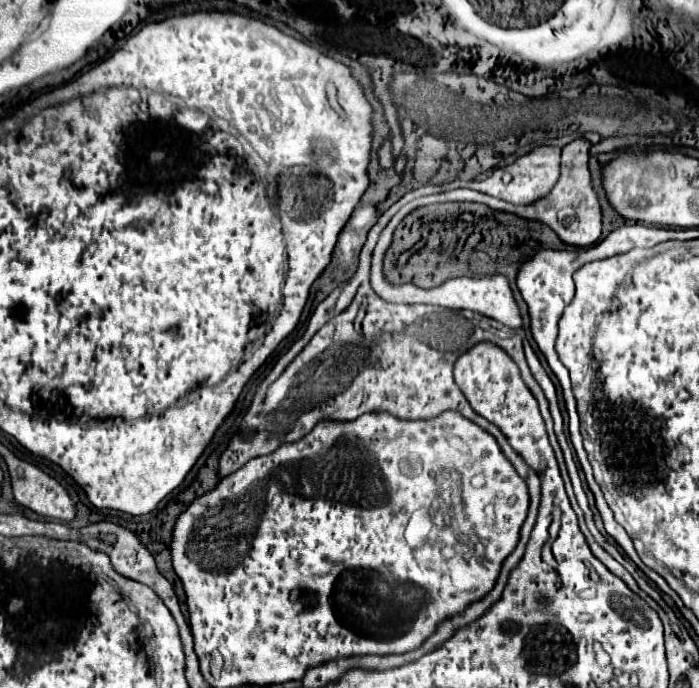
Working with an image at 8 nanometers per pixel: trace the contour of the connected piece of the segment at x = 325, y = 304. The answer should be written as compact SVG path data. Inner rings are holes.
M393 204L389 210L381 214L379 222L371 228L367 236L367 242L361 250L359 270L357 270L357 274L361 274L361 286L359 280L353 278L341 284L339 288L335 288L311 314L304 335L279 357L268 376L259 385L269 386L267 396L263 400L263 408L259 416L255 416L253 420L249 420L248 409L241 423L241 426L247 430L255 430L255 432L251 436L235 436L231 440L229 448L219 456L217 476L219 480L223 480L235 470L239 470L243 464L247 464L251 458L271 454L283 442L297 442L323 420L351 422L367 412L389 412L399 420L431 420L447 410L453 410L469 418L471 422L479 424L491 436L495 436L501 452L515 466L517 474L527 482L531 504L529 504L527 520L521 528L521 538L517 542L521 544L521 550L525 550L531 524L535 520L537 506L539 506L539 478L535 470L527 468L527 464L511 450L511 446L507 446L507 440L503 438L499 428L491 426L485 418L479 418L479 414L471 410L467 398L463 396L463 392L459 390L453 378L455 360L459 356L443 356L443 350L439 346L427 346L427 342L417 338L415 324L421 324L423 320L431 318L431 314L441 310L415 308L415 304L393 304L379 298L369 286L367 278L369 278L373 248L379 240L379 234L395 216L395 212L397 212L397 204Z

